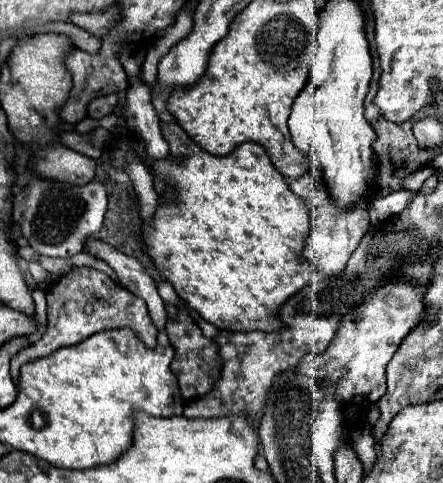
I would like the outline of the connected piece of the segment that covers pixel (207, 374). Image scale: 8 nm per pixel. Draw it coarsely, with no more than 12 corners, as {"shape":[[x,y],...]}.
{"shape":[[180,310],[166,332],[186,400],[220,376],[218,344]]}

